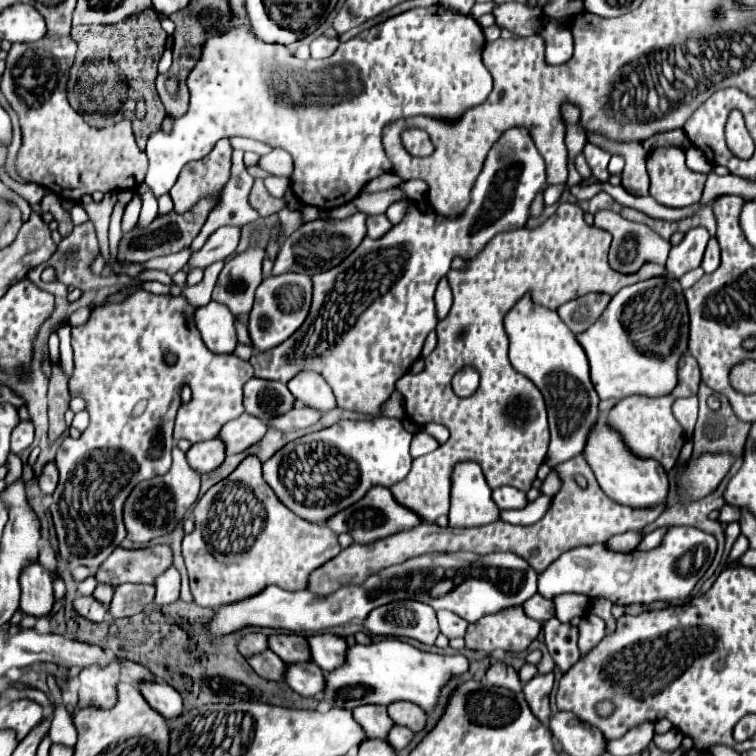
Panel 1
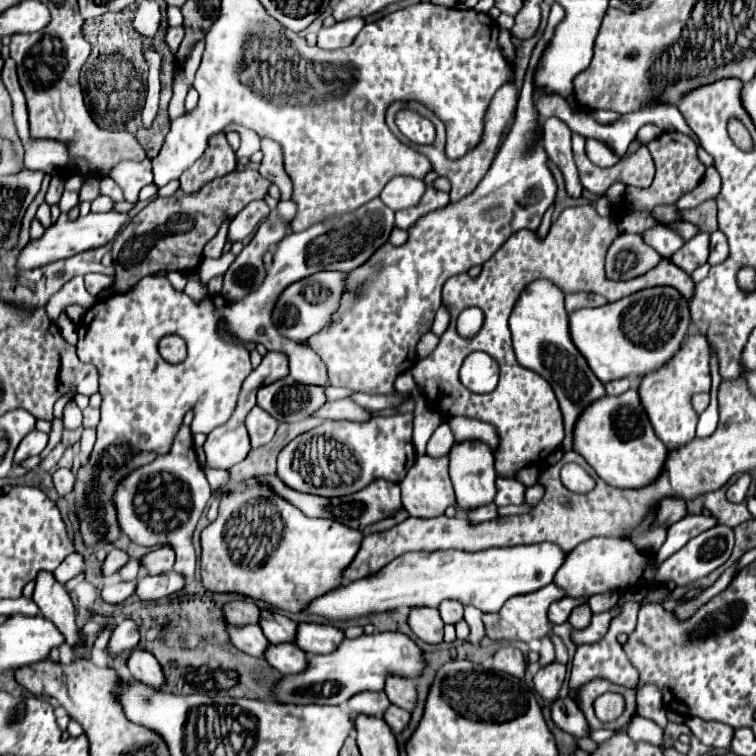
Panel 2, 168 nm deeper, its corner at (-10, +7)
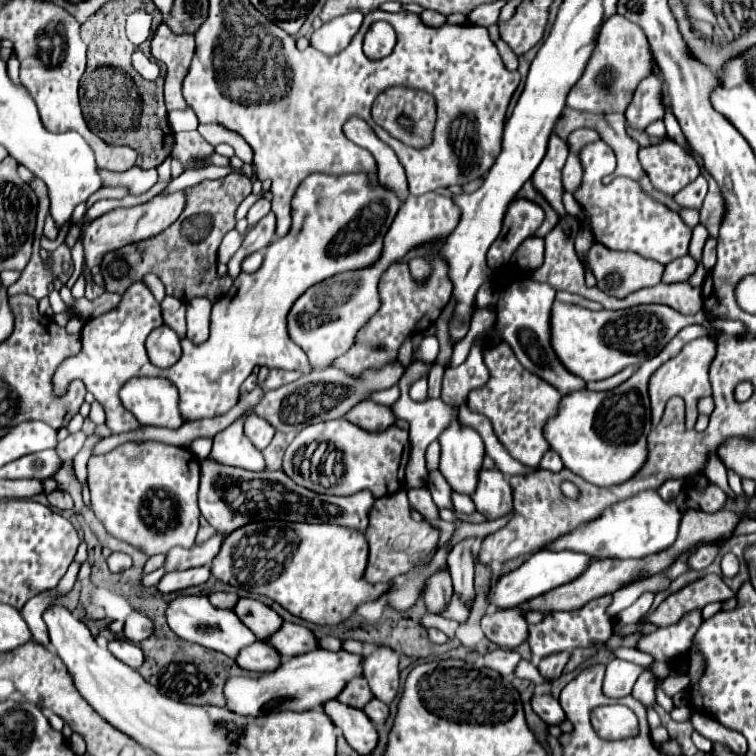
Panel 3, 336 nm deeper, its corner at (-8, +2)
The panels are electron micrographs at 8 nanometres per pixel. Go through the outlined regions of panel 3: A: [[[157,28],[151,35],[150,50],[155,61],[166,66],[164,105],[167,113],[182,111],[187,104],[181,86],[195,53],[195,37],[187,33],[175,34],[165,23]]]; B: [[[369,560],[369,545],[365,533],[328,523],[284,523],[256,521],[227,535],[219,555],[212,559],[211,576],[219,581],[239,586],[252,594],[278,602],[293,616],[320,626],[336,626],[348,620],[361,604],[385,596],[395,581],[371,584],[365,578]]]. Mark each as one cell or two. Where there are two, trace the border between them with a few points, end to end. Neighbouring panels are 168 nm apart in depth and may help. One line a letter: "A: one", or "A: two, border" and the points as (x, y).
A: one
B: one

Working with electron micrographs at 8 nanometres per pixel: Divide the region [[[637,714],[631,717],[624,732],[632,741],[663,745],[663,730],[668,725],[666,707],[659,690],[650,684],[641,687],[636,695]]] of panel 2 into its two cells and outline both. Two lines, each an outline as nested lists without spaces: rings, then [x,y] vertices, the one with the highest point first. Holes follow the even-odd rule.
[[[650,684],[641,687],[636,695],[637,715],[654,720],[663,730],[668,725],[666,707],[659,690]]]
[[[635,714],[623,730],[632,741],[648,742],[661,747],[663,745],[663,729],[654,720],[647,717]]]

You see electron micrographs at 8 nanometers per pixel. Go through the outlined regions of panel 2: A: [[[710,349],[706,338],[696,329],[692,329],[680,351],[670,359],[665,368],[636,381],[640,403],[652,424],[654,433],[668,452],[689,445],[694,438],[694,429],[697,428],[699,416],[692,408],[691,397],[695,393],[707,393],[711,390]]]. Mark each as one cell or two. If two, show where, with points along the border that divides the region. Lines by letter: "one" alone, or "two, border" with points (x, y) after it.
A: one

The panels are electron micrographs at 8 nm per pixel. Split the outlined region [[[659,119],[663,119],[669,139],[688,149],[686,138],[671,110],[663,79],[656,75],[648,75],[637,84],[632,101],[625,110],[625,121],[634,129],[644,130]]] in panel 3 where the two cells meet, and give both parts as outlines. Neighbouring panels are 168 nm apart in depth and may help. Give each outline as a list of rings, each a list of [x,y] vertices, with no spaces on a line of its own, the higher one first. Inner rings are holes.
[[[648,75],[637,84],[632,101],[625,110],[625,121],[632,128],[644,130],[652,122],[663,119],[665,114],[662,105],[663,79],[656,75]]]
[[[665,88],[663,89],[663,94],[661,94],[661,100],[662,105],[664,106],[665,109],[663,121],[666,128],[667,136],[669,137],[669,139],[671,139],[671,141],[676,141],[677,143],[679,143],[680,146],[682,146],[682,148],[688,149],[689,146],[686,141],[686,138],[682,133],[682,130],[679,126],[679,122],[676,119],[676,116],[674,116],[671,110],[670,99]]]

